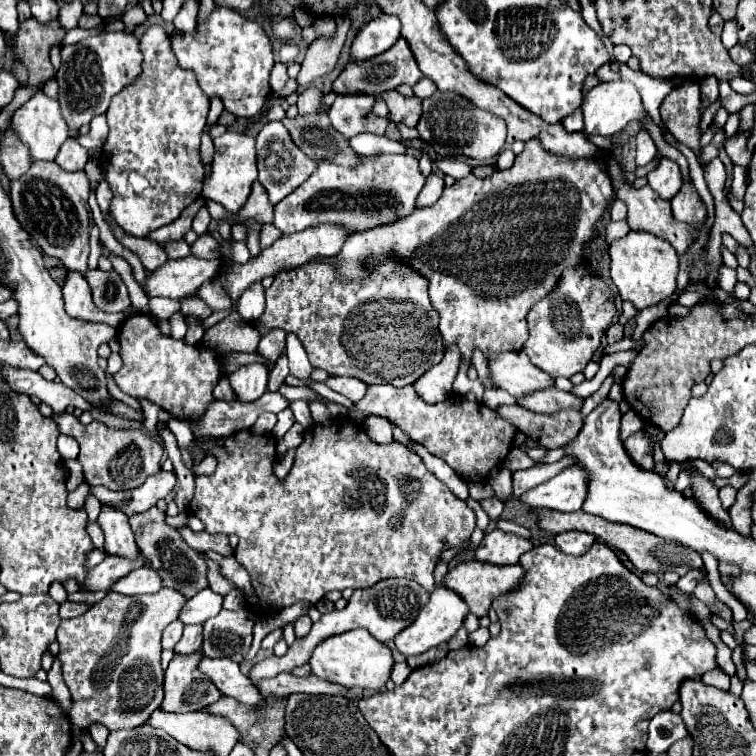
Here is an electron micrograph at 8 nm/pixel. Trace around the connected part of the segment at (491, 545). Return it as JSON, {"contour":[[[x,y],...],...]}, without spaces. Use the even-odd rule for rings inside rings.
{"contour":[[[496,527],[488,535],[484,535],[482,543],[476,549],[476,559],[494,565],[516,565],[520,555],[524,555],[532,547],[534,547],[532,541]]]}

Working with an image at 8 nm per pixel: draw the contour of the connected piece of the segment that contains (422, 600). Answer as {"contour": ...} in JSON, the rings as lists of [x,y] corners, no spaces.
{"contour":[[[386,579],[386,581],[380,581],[376,583],[374,587],[370,589],[356,589],[348,601],[348,605],[342,609],[342,611],[332,611],[332,613],[326,613],[320,617],[318,623],[312,625],[312,631],[302,637],[302,639],[296,639],[294,645],[288,649],[288,653],[284,657],[276,657],[276,655],[270,655],[266,659],[262,659],[260,663],[256,663],[252,669],[250,669],[250,681],[256,682],[260,679],[270,679],[270,677],[276,677],[278,673],[292,673],[294,667],[300,667],[300,665],[306,665],[310,661],[310,655],[312,651],[322,643],[326,641],[328,637],[332,635],[340,635],[340,633],[346,633],[346,631],[352,631],[352,629],[358,629],[358,627],[364,627],[368,629],[378,641],[382,643],[388,643],[388,641],[394,641],[394,637],[398,633],[402,633],[408,625],[414,623],[414,619],[418,617],[420,609],[428,603],[428,593],[414,581],[408,581],[408,579]]]}

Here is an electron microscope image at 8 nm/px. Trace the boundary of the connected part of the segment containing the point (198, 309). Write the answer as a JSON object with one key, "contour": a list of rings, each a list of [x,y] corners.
{"contour":[[[197,296],[186,297],[180,302],[181,313],[183,315],[194,315],[206,319],[212,314],[212,310]]]}

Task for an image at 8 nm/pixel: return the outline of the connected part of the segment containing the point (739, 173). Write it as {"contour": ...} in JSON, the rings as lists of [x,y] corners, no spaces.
{"contour":[[[734,167],[734,183],[732,183],[732,191],[730,191],[732,197],[734,197],[734,199],[744,199],[746,187],[748,187],[746,169],[744,169],[744,167]]]}

